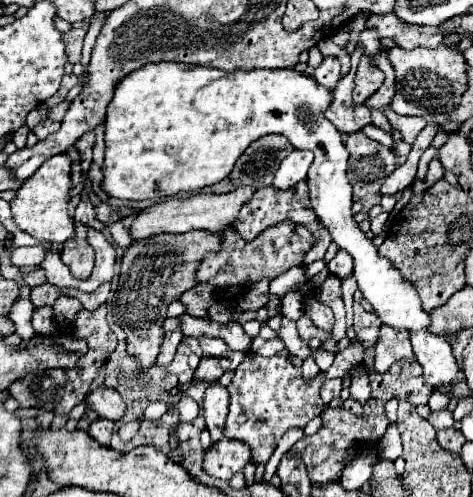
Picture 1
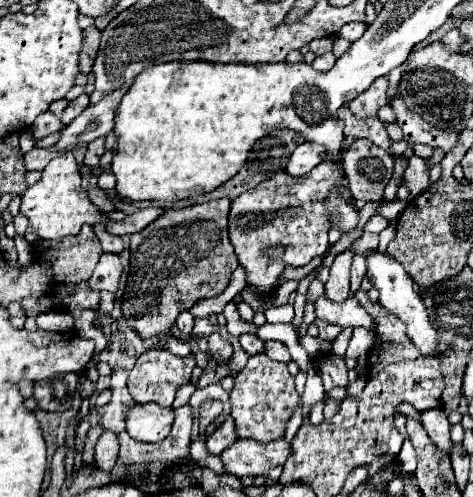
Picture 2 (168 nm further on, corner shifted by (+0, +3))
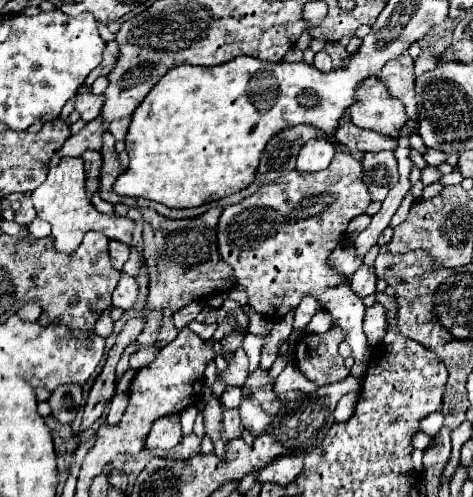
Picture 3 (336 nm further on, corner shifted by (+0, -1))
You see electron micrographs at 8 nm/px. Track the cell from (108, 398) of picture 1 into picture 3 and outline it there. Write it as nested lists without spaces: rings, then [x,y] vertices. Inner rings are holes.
[[[166,415],[152,425],[152,431],[146,439],[148,449],[172,449],[180,443],[182,429],[180,429],[180,415]]]

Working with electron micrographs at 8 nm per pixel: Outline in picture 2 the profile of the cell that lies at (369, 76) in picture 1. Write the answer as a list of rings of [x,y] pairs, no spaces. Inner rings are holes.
[[[378,77],[372,87],[368,87],[362,95],[358,95],[348,107],[350,111],[358,117],[358,119],[364,119],[364,117],[370,117],[370,115],[376,115],[378,107],[386,105],[388,99],[386,99],[386,87],[388,87],[388,77]]]

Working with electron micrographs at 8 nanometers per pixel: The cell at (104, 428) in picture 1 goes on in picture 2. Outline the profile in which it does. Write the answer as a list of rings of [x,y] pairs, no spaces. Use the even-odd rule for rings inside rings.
[[[104,429],[98,443],[96,443],[96,465],[110,473],[112,467],[114,467],[114,461],[116,461],[116,455],[118,455],[118,439],[116,439],[116,433],[112,433],[110,429]]]

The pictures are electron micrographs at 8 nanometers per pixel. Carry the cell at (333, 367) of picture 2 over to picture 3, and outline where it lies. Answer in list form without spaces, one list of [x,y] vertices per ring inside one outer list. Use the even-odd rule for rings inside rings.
[[[332,327],[322,335],[302,335],[294,347],[294,361],[298,371],[318,387],[348,377],[350,371],[338,353],[338,345],[344,341],[344,337],[346,333],[340,327]]]

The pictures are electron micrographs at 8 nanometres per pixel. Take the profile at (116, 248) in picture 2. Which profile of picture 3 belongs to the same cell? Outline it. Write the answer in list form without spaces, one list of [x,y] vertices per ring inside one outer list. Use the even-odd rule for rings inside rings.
[[[110,241],[110,261],[112,261],[112,265],[114,265],[118,271],[122,271],[124,263],[128,261],[128,253],[130,253],[130,247],[128,247],[128,245]]]

